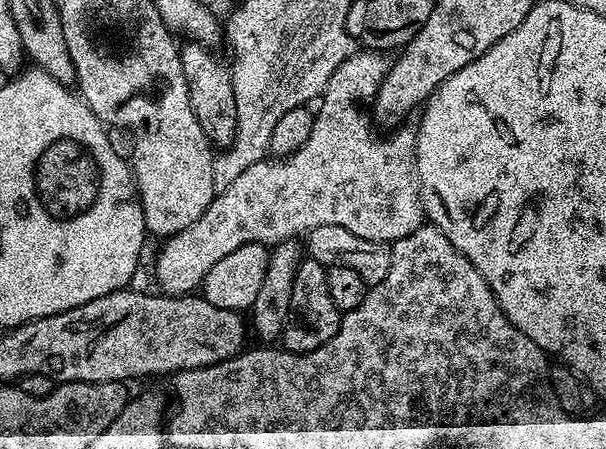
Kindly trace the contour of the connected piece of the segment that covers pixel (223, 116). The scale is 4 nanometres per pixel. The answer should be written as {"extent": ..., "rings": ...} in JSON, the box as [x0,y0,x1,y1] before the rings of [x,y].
{"extent":[179,42,237,150],"rings":[[[187,42],[182,45],[179,57],[189,86],[189,102],[197,114],[197,122],[201,122],[201,130],[205,130],[205,138],[216,149],[226,150],[237,130],[237,102],[231,85],[231,68],[211,52],[214,51],[206,44]]]}

